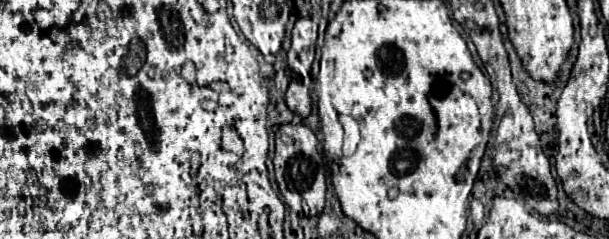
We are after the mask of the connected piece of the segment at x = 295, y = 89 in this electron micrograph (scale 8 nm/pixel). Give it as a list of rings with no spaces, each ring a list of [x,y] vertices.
[[[290,82],[288,86],[288,92],[286,92],[286,104],[288,108],[300,116],[300,118],[306,118],[312,110],[312,102],[310,102],[310,92],[308,88],[302,84],[302,82]]]

